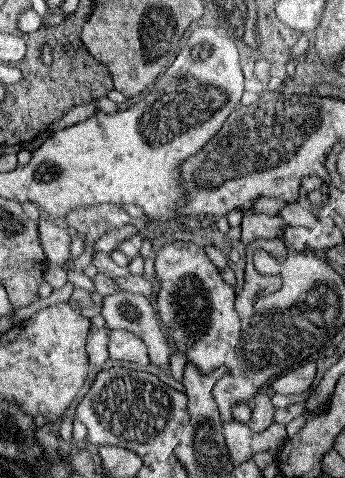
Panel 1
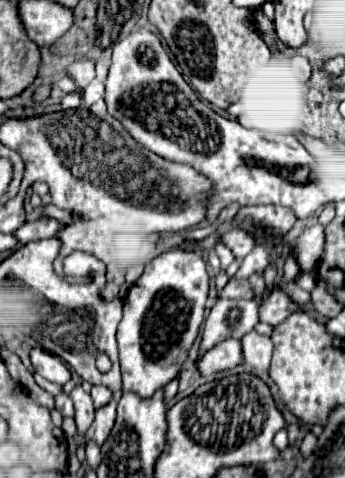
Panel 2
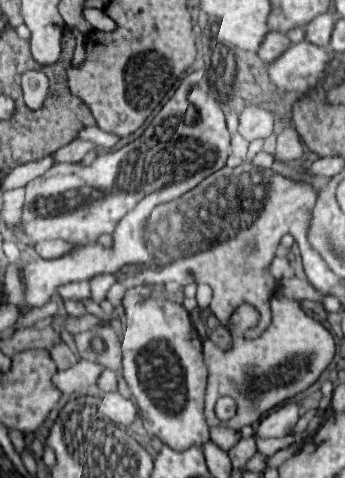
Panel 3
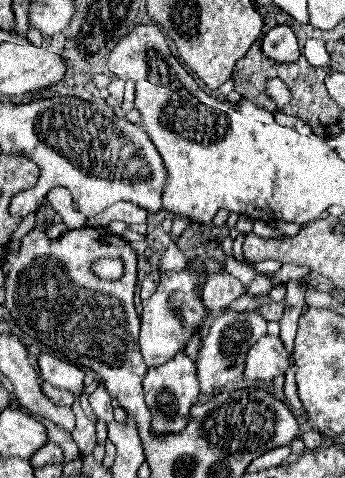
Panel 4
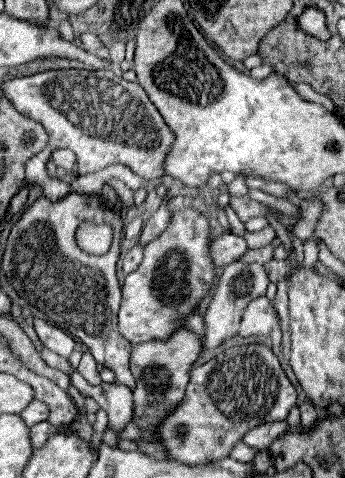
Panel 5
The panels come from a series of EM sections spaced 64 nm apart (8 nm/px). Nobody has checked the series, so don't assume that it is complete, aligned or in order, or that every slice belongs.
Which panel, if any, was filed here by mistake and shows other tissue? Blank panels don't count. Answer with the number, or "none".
none

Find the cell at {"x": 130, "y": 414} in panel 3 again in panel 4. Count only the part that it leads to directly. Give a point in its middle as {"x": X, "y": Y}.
{"x": 268, "y": 359}

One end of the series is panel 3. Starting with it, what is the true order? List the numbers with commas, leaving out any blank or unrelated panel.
3, 2, 1, 5, 4

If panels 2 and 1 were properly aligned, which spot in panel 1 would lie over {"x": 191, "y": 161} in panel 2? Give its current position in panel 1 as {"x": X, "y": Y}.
{"x": 164, "y": 154}

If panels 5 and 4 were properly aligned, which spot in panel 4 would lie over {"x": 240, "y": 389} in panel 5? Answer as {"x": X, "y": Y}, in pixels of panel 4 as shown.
{"x": 242, "y": 424}

